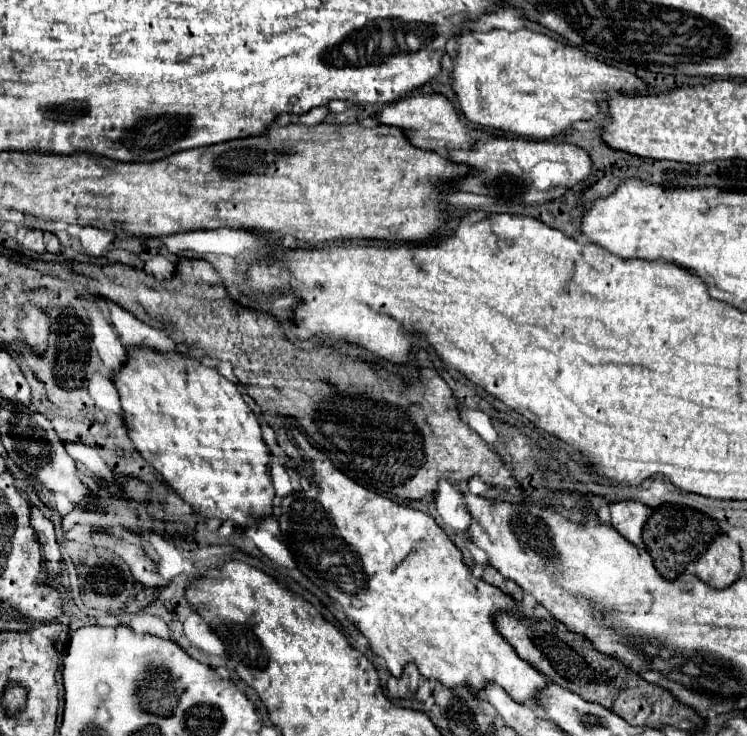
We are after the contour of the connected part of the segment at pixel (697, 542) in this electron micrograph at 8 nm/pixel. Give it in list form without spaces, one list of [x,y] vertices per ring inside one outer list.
[[[660,506],[648,518],[642,538],[646,544],[646,552],[652,556],[654,568],[660,572],[660,576],[666,580],[676,580],[680,574],[686,572],[686,566],[694,562],[720,534],[722,530],[718,522],[698,510],[682,506]]]

